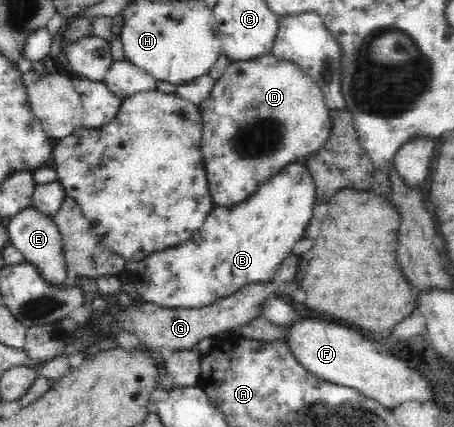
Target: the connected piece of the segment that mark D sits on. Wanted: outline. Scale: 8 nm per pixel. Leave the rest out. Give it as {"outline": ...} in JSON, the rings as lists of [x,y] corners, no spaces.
{"outline":[[[270,53],[253,60],[236,60],[224,68],[208,97],[197,106],[203,123],[200,146],[214,208],[231,208],[246,202],[262,183],[284,170],[284,167],[304,162],[316,154],[331,135],[330,109],[313,78],[305,74],[300,66]]]}

